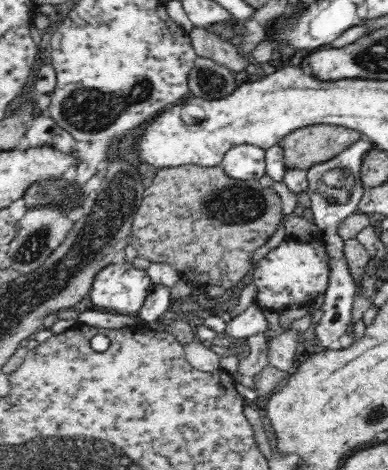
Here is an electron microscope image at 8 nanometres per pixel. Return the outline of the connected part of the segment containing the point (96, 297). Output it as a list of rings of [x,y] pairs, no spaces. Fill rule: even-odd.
[[[110,263],[96,274],[89,291],[90,300],[94,306],[136,315],[153,285],[147,271],[135,268],[132,263]]]

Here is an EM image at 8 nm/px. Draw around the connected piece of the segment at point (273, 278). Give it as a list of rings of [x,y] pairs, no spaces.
[[[319,237],[310,241],[285,238],[259,260],[252,270],[253,284],[257,286],[254,304],[277,312],[292,304],[308,305],[319,292],[324,294],[328,286],[328,261],[325,246]]]

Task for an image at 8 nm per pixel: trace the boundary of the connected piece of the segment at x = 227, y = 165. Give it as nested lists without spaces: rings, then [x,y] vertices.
[[[239,144],[228,150],[220,165],[237,181],[259,181],[265,175],[265,150],[254,144]]]

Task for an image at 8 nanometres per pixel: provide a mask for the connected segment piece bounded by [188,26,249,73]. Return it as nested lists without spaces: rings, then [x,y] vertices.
[[[196,26],[188,33],[197,56],[213,60],[216,64],[236,73],[245,70],[249,65],[249,57],[243,55],[239,48],[220,35]]]

